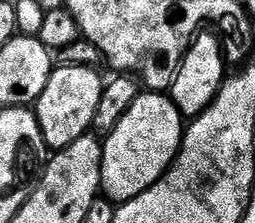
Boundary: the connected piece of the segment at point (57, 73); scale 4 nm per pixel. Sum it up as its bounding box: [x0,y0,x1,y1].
[33,65,105,152]

